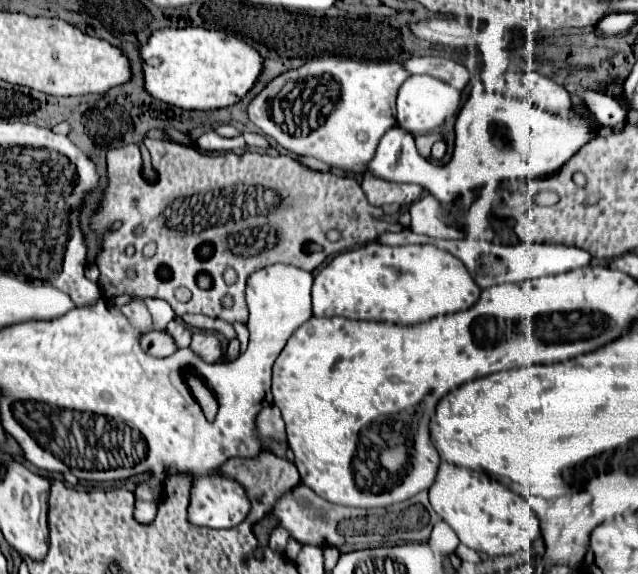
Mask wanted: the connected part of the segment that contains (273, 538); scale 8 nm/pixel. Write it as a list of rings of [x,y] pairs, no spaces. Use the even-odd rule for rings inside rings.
[[[277,525],[277,527],[271,531],[271,535],[269,535],[269,547],[271,547],[273,551],[283,551],[289,539],[291,539],[291,535],[289,535],[287,531],[283,531],[281,525]]]

